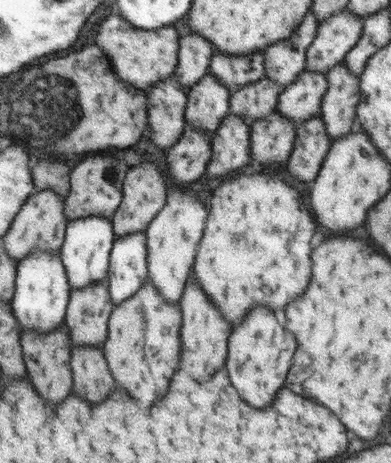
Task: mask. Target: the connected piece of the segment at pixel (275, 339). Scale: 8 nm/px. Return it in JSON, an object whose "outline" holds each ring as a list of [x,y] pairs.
{"outline":[[[257,306],[245,322],[237,324],[237,330],[233,330],[233,342],[229,342],[229,374],[233,374],[233,386],[249,398],[251,406],[265,408],[275,400],[275,392],[285,384],[295,348],[295,336],[283,330],[273,310],[267,306]]]}

